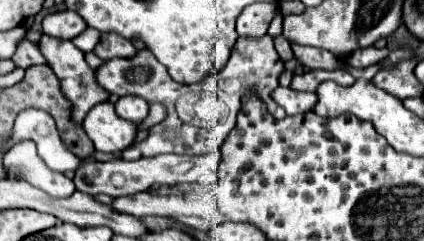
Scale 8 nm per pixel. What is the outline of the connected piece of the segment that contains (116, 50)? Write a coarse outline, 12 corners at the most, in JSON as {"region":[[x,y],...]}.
{"region":[[102,33],[94,53],[100,59],[132,57],[126,37]]}

